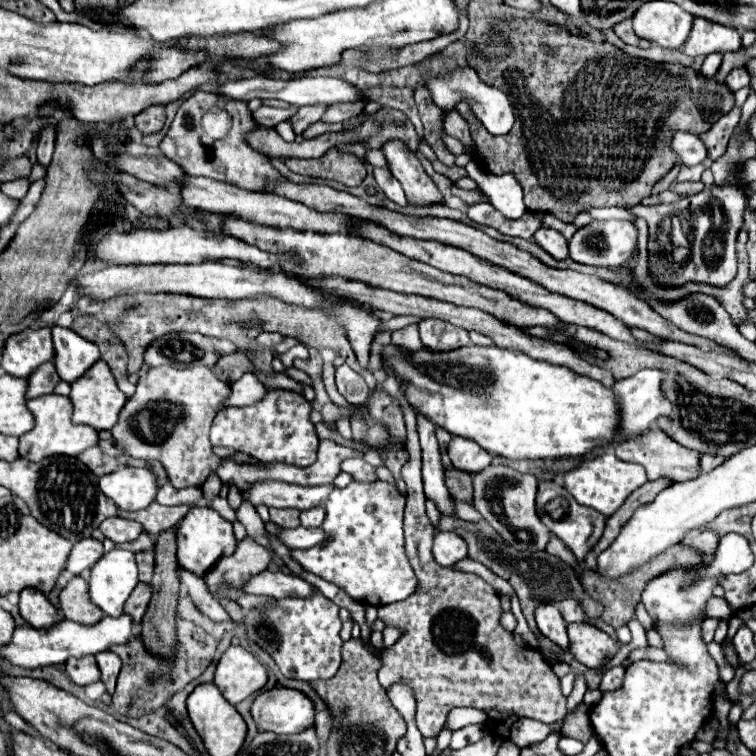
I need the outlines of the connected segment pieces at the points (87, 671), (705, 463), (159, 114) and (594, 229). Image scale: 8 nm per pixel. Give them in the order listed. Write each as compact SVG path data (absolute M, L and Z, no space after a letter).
M84 656L84 658L66 660L64 672L66 672L68 678L70 678L74 684L78 684L78 686L88 686L88 684L100 680L100 670L98 670L98 664L96 664L94 656Z
M704 454L704 456L700 458L700 470L702 470L702 472L710 472L712 468L716 468L716 466L722 464L722 462L724 462L722 456L710 456L710 454Z
M156 104L152 108L146 108L144 112L134 116L134 124L142 134L154 134L164 128L166 122L166 108Z
M592 220L570 238L570 258L592 266L622 266L636 252L638 228L630 220Z

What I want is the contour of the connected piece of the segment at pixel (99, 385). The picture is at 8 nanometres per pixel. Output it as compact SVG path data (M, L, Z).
M98 360L84 376L80 376L76 382L72 382L70 400L74 404L74 416L72 420L76 424L88 424L96 430L112 430L118 422L118 414L126 404L126 396L120 392L116 378L110 370L110 366L104 360Z

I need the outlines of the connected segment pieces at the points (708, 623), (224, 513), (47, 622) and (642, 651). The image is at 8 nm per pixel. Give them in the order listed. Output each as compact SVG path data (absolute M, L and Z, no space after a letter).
M706 618L704 620L704 624L702 624L702 636L704 636L706 642L712 642L718 624L720 624L720 618Z
M216 496L214 502L212 502L212 508L214 508L224 520L228 520L228 522L234 522L234 520L236 520L236 512L228 506L228 500L226 500L226 498Z
M26 588L20 592L20 616L36 630L48 630L56 624L60 610L36 588Z
M652 646L636 648L636 650L632 650L632 652L626 656L626 660L628 660L630 664L636 662L636 660L640 660L640 658L650 658L650 660L656 660L656 662L664 662L664 660L668 660L668 656L664 656L660 648L652 648Z

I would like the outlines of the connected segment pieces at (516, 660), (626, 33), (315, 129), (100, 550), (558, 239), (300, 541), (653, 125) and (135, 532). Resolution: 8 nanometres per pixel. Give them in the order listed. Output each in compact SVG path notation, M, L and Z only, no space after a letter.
M400 382L396 398L400 400L408 428L406 450L410 458L402 466L402 478L408 488L405 495L404 538L410 566L418 578L418 588L402 602L392 602L378 608L378 618L386 626L402 630L398 642L384 648L380 654L380 684L388 688L394 680L404 678L414 688L418 702L416 724L424 736L438 736L446 724L446 714L458 706L484 710L488 714L488 732L500 738L510 734L510 724L520 716L536 718L540 722L562 720L568 710L566 696L560 690L560 678L538 650L516 646L512 634L498 624L502 610L496 590L478 574L456 572L434 560L432 546L437 530L424 510L427 498L422 490L422 458L416 412L406 402Z
M626 18L626 20L622 20L620 24L616 24L614 26L614 32L616 32L616 36L622 40L622 42L626 42L626 44L630 44L630 46L638 46L638 42L640 42L640 38L634 34L634 30L632 30L632 18Z
M316 122L312 126L308 126L304 130L304 138L316 138L320 134L326 134L326 132L340 132L342 130L342 124L326 124L326 122Z
M84 538L74 544L70 558L68 558L68 564L66 564L66 570L72 574L80 574L80 572L88 570L102 554L104 554L104 546L100 540Z
M540 228L540 230L534 234L534 240L536 240L548 254L552 254L554 258L568 258L568 242L566 242L566 238L564 238L558 230Z
M294 528L294 530L280 530L278 538L288 546L288 548L312 548L312 546L320 546L328 540L326 532L322 528Z
M532 18L512 20L508 26L500 26L500 32L512 36L514 50L508 58L484 60L478 54L470 54L468 62L486 84L508 94L516 114L514 128L504 136L494 136L476 120L468 104L460 104L456 110L470 126L484 170L492 174L514 172L522 184L526 208L550 212L564 222L572 222L578 212L590 206L640 204L642 198L650 196L652 186L678 162L668 148L668 136L676 130L702 134L734 106L734 96L724 84L718 84L714 78L702 78L692 68L680 64L658 64L634 58L612 44L576 38L564 28Z
M112 516L112 518L106 518L100 524L100 530L104 532L106 538L120 544L120 542L130 542L130 540L138 538L144 528L136 520L126 520L126 518L120 518L120 516Z

